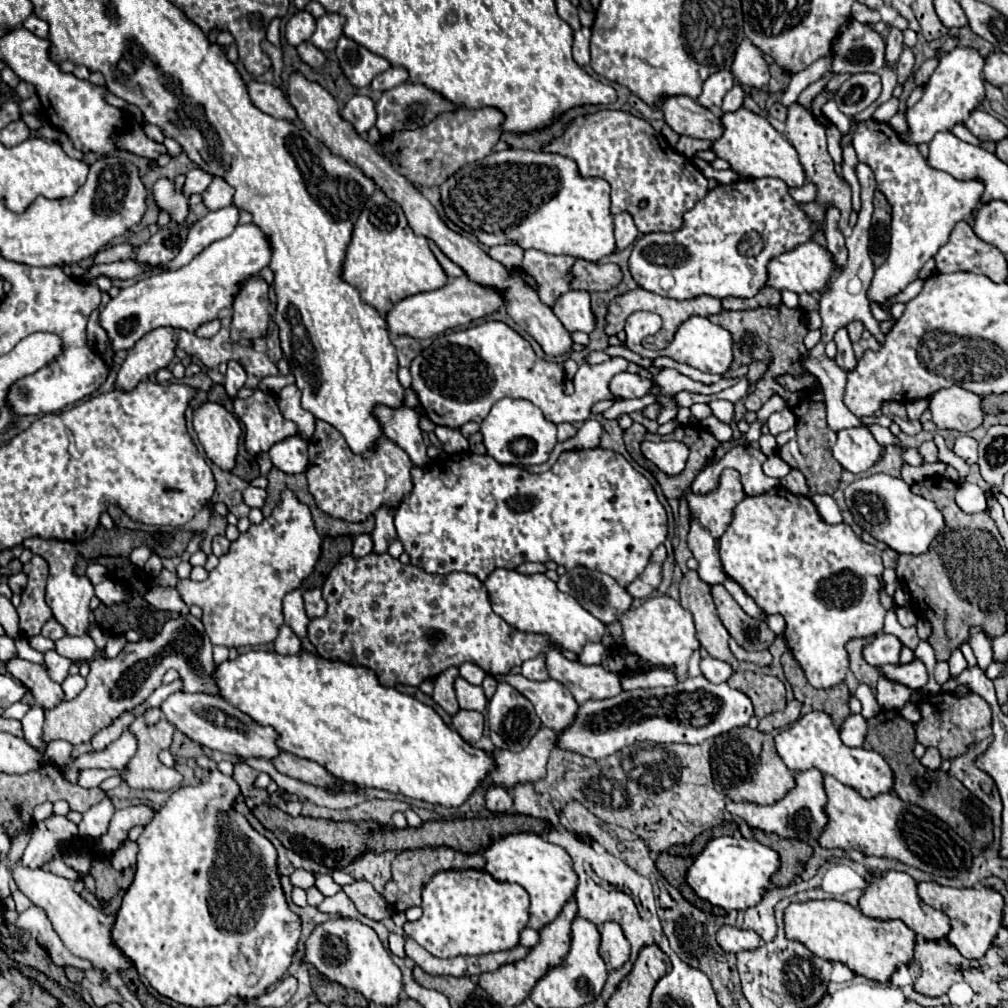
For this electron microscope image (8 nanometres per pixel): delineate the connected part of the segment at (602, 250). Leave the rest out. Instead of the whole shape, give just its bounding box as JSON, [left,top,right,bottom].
[441,150,617,262]

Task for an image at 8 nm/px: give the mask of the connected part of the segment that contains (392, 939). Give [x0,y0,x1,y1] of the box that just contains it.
[389,934,407,958]

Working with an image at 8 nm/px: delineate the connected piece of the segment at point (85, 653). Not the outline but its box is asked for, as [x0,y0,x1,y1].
[55,636,97,660]

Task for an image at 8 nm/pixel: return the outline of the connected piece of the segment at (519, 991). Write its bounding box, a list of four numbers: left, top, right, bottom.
[479,900,577,1006]

